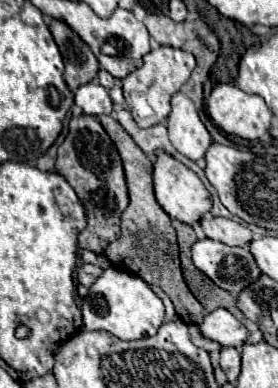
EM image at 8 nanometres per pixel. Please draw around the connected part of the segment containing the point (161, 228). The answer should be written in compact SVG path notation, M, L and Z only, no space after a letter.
M98 116L98 120L102 122L106 134L112 138L112 142L118 148L118 154L120 154L122 164L124 164L126 184L128 184L128 196L130 196L128 208L120 216L120 228L122 228L120 238L116 238L114 242L108 244L108 248L104 250L104 256L110 260L110 264L114 268L128 270L128 272L140 276L142 280L146 280L148 284L160 286L168 294L168 298L172 300L178 316L186 324L200 324L208 312L194 298L194 294L188 290L188 286L186 286L186 282L182 278L180 260L178 260L176 232L172 228L170 216L162 210L162 206L154 198L154 188L152 188L152 160L138 148L138 144L118 124L118 120L114 120L112 116Z

